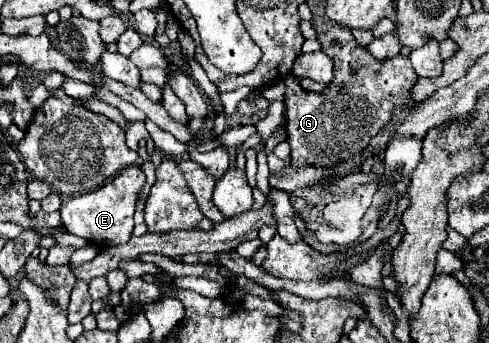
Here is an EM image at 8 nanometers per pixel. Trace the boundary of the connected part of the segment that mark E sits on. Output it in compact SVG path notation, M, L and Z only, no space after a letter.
M132 165L132 167L124 169L120 175L116 175L112 181L102 185L98 191L74 195L60 209L66 231L72 235L84 237L86 241L92 241L100 247L126 243L132 237L132 229L134 229L132 217L134 217L136 203L140 199L140 191L142 191L144 183L146 183L146 175L142 173L142 169L138 165Z

